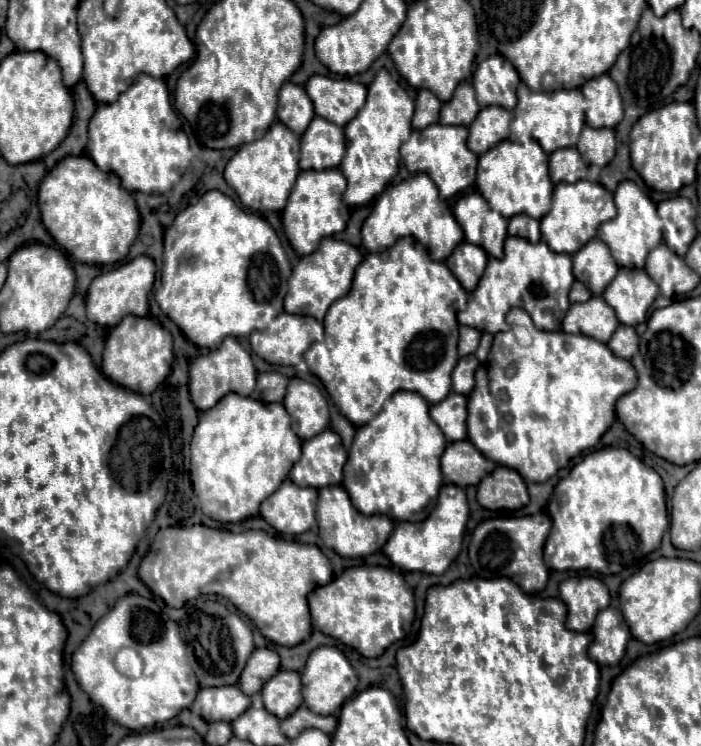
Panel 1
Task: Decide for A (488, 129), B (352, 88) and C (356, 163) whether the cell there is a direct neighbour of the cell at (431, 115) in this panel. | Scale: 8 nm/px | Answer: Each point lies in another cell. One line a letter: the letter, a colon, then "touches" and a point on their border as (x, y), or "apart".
A: apart
B: apart
C: touches (413, 112)

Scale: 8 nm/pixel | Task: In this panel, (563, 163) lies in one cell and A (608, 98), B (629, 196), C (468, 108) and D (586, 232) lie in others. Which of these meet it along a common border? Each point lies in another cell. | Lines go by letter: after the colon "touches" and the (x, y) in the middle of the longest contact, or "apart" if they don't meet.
A: apart
B: apart
C: apart
D: touches (570, 182)

